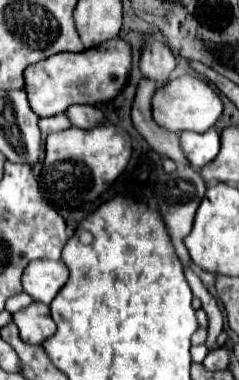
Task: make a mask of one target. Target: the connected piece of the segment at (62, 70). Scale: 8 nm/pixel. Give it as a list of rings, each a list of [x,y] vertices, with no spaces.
[[[121,37],[91,47],[83,53],[57,53],[51,55],[25,71],[25,91],[31,103],[31,109],[39,117],[51,117],[67,111],[69,105],[97,105],[111,101],[123,89],[129,69],[131,69],[131,45]]]

